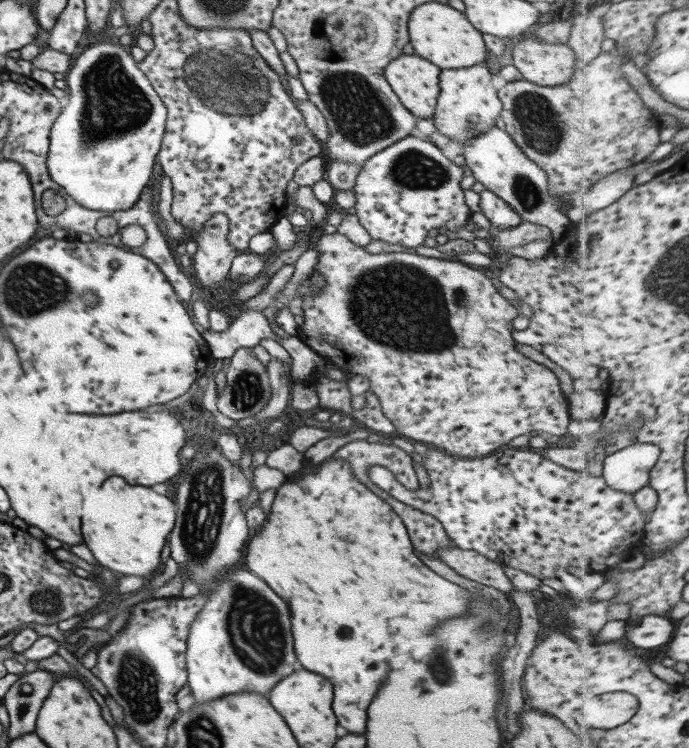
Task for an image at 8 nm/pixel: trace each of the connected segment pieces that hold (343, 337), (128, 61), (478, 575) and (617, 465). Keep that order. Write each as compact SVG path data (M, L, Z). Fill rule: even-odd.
M337 233L321 235L315 244L318 252L317 262L313 271L319 271L325 279L325 284L317 290L317 294L303 294L301 296L303 310L303 326L299 327L298 336L306 346L313 349L321 358L329 360L337 370L350 375L361 375L369 379L369 389L379 401L381 412L391 421L397 435L412 443L421 443L427 448L443 450L451 456L463 458L484 457L488 452L496 452L499 447L509 444L515 436L521 434L532 435L545 432L568 440L577 435L571 426L568 404L563 396L555 374L545 366L525 357L514 346L511 321L518 316L519 310L507 299L501 297L496 286L483 271L471 269L459 260L450 258L432 258L421 256L417 252L407 253L404 250L388 253L369 254L363 246L356 246L344 235Z
M111 39L109 42L107 40L101 40L101 42L95 42L93 44L87 45L83 51L77 56L74 60L74 63L72 66L70 66L69 70L64 74L64 82L66 84L66 93L68 94L68 97L64 100L63 108L59 112L59 115L57 115L57 118L55 121L53 121L53 125L51 125L50 131L49 131L49 151L47 151L47 157L45 157L45 168L47 168L47 174L49 174L49 178L57 184L60 188L63 188L64 192L63 195L68 200L73 200L79 204L79 206L83 206L83 208L87 208L89 210L97 210L101 213L105 212L117 212L117 210L127 210L137 202L137 198L141 196L141 192L143 192L143 188L147 186L147 182L149 182L149 178L151 178L151 170L153 170L153 163L155 162L156 154L160 147L160 142L163 136L163 131L165 128L165 119L166 119L166 111L165 106L159 101L159 96L155 94L155 90L153 90L151 84L149 84L149 80L147 80L147 77L139 68L137 68L137 64L135 64L135 61L133 58L131 58L131 54L129 54L129 47L121 46L121 44L117 44L117 41L115 39Z
M452 545L449 548L439 548L436 556L463 578L491 586L502 593L510 592L514 588L505 577L501 565L491 562L474 550L465 551Z
M636 443L612 456L599 456L597 467L611 488L634 495L650 484L661 450L655 444Z

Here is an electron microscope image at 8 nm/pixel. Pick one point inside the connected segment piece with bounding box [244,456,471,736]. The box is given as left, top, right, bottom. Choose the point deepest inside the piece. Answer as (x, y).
(341, 559)

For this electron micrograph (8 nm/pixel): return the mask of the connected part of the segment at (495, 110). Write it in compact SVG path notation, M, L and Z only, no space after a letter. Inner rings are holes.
M485 62L469 66L469 68L440 70L439 92L431 117L441 136L445 136L451 140L450 142L455 142L463 147L467 140L493 128L497 116L500 116L502 105L496 90L491 86L491 75Z

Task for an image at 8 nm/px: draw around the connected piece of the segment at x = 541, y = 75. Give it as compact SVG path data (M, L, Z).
M528 33L514 41L511 64L523 80L537 86L565 84L573 74L575 55L566 44L541 42Z

